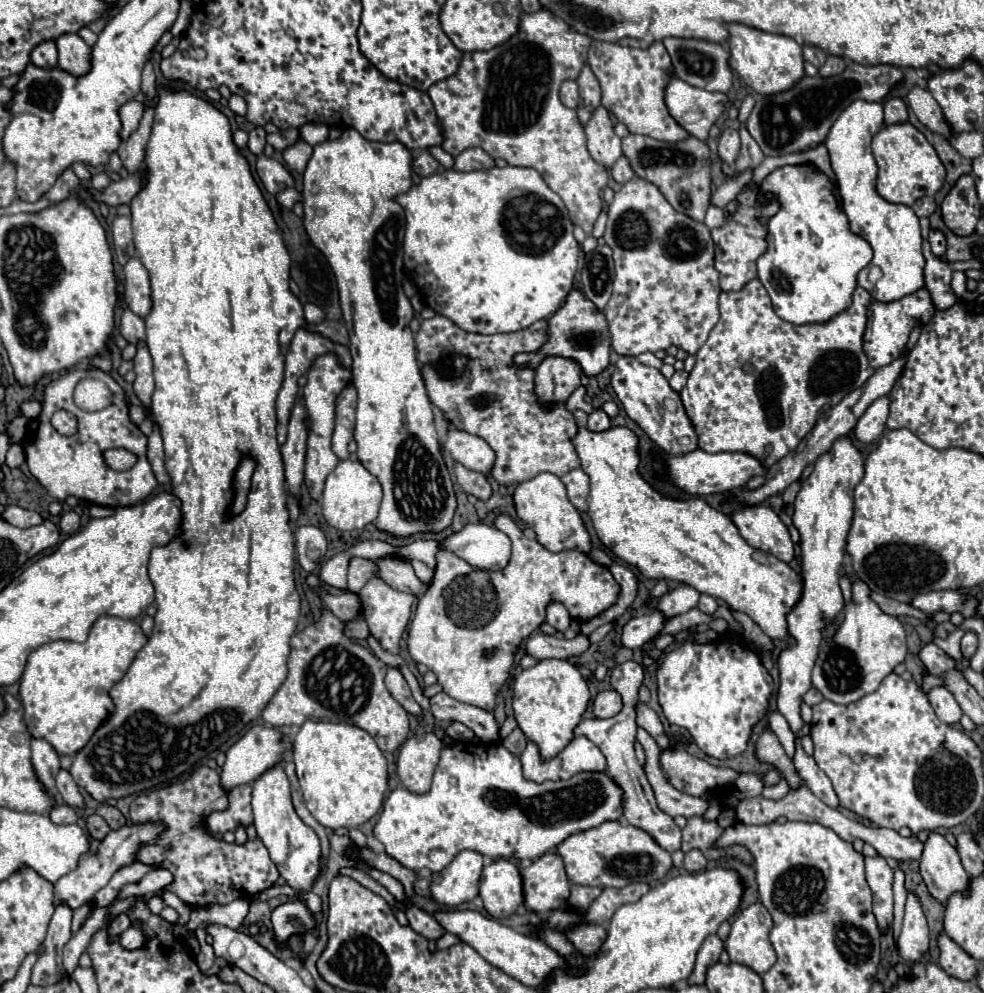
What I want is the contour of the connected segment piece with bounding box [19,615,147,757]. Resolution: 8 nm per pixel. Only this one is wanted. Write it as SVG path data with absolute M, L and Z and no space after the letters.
M103 615L99 617L85 643L75 643L75 641L51 641L45 643L37 649L33 649L27 657L25 671L19 681L19 697L23 703L23 721L35 739L45 739L51 743L51 747L57 751L59 757L69 755L75 757L91 739L91 735L97 731L97 727L107 719L107 715L115 709L109 691L117 681L123 679L125 671L129 669L131 661L135 659L135 653L147 643L147 637L143 635L141 627L129 619L119 619L119 617L109 617Z

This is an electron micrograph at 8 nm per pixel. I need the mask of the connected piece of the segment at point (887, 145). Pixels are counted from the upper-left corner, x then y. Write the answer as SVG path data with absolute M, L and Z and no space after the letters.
M909 121L885 125L881 131L875 133L871 147L879 167L877 191L889 203L913 205L917 199L925 195L933 197L943 187L945 167L941 159L937 157L931 143L925 139L925 135L917 127L913 127Z

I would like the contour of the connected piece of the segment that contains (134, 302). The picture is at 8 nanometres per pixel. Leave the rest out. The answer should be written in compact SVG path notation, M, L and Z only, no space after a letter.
M131 257L125 263L123 271L125 271L125 291L123 291L125 303L135 315L145 317L151 311L149 273L137 257Z

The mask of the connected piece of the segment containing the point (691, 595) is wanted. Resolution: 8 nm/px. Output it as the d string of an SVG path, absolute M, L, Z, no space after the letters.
M679 585L677 589L669 591L659 599L657 609L661 611L663 619L671 619L675 615L687 613L689 609L697 607L697 601L699 601L699 591L695 591L689 585Z

